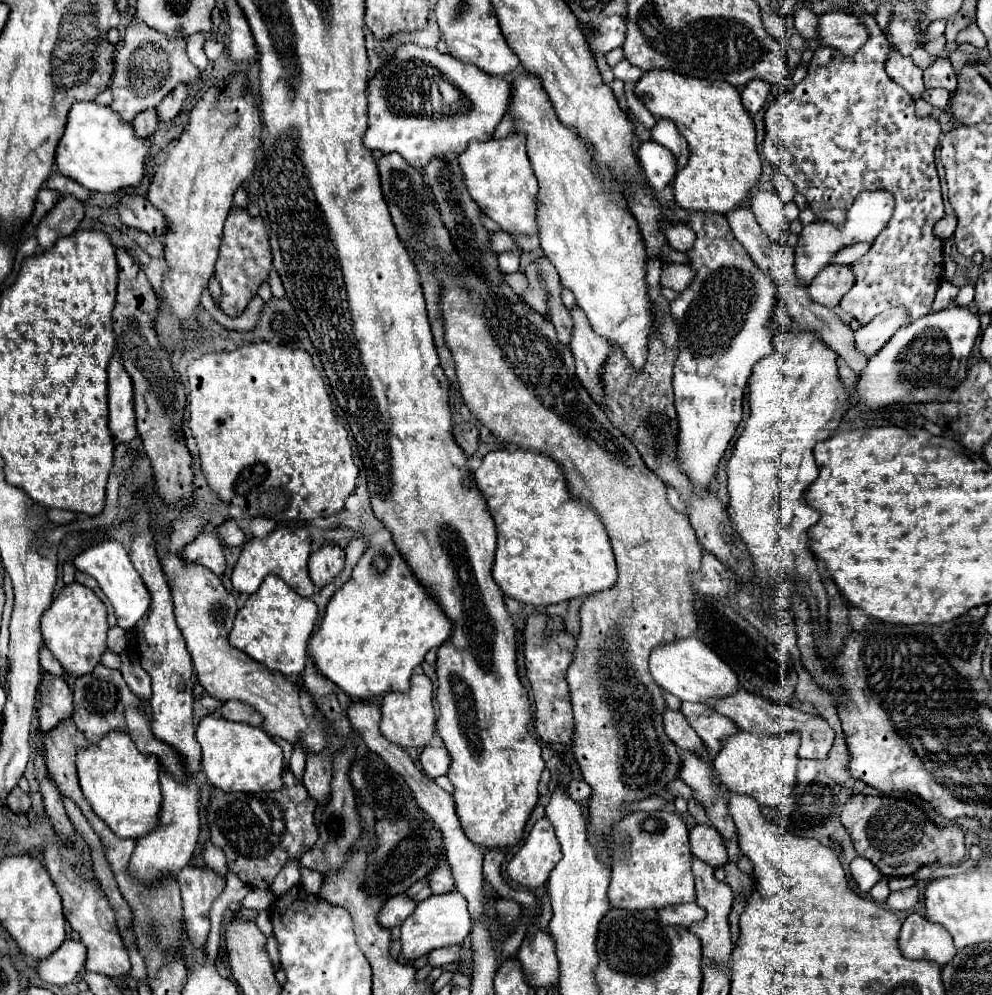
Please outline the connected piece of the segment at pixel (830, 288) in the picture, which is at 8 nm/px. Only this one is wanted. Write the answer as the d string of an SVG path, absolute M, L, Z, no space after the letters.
M829 264L813 278L807 290L813 302L825 308L835 308L851 286L853 286L853 274L849 274L849 266Z

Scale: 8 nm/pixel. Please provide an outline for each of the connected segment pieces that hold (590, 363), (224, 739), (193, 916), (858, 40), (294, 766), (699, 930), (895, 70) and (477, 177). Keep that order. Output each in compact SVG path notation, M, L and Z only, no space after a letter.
M573 306L571 310L573 318L573 336L571 336L571 352L575 356L577 376L587 388L587 392L599 402L603 398L601 394L601 382L599 382L599 370L609 356L611 344L607 338L597 336L593 328L589 326L583 310L579 306Z
M205 716L197 726L197 742L201 744L201 770L209 784L229 792L267 792L281 788L283 752L261 728Z
M187 866L177 876L177 882L181 888L189 942L193 948L205 952L209 934L209 910L225 888L225 882L207 866Z
M843 10L821 14L817 18L815 32L817 32L817 38L807 40L811 48L829 46L847 58L855 56L867 38L867 30L857 20L857 16L847 14Z
M299 744L293 746L293 756L291 756L291 772L295 774L295 778L301 782L303 772L305 772L305 754L299 748Z
M693 858L691 862L693 868L693 876L695 876L695 902L705 910L705 918L697 924L693 924L689 930L701 940L703 944L703 956L713 960L715 964L727 964L729 956L733 952L733 942L731 942L731 934L729 934L729 912L731 912L731 904L733 904L733 892L725 882L715 880L713 876L713 868L709 864L705 864L699 858Z
M891 46L891 52L889 52L889 58L887 58L887 74L899 84L903 86L913 100L919 100L921 94L925 92L925 86L923 86L923 72L913 64L911 58L905 58L899 54L899 50L895 46Z
M509 134L503 140L471 142L465 154L459 156L459 166L471 198L477 202L483 214L501 226L501 230L509 232L511 236L533 236L537 232L535 196L539 184L527 160L525 136Z

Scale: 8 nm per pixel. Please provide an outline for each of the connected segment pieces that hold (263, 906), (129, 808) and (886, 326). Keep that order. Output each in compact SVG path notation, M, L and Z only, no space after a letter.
M250 888L241 902L242 907L259 911L268 910L273 901L273 894L269 890Z
M125 730L109 732L99 742L79 748L75 764L79 786L87 802L113 834L119 838L137 840L157 824L157 814L161 808L159 758L141 754Z
M901 308L887 310L875 316L869 324L855 330L853 334L855 348L865 356L873 356L905 324L909 324L909 318L905 318L905 310Z

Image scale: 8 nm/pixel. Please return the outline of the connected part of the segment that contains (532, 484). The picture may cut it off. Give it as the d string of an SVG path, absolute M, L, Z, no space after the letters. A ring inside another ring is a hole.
M529 450L489 452L473 472L497 531L493 580L505 596L529 606L551 606L605 590L617 580L615 556L597 510L573 498L563 468Z

